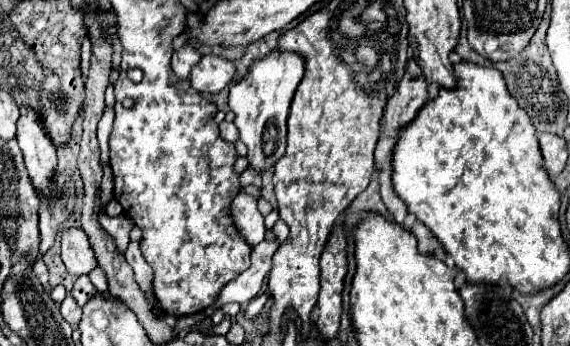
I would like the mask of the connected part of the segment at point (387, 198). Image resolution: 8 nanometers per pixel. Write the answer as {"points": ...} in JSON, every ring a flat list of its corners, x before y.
{"points":[[387,159,387,163,381,167,381,175,379,175,379,183,381,183,381,197,383,203,387,205,387,209,395,215,397,223,403,223,403,219,407,217,407,207,405,203,395,195,393,185,391,185,391,161]]}

